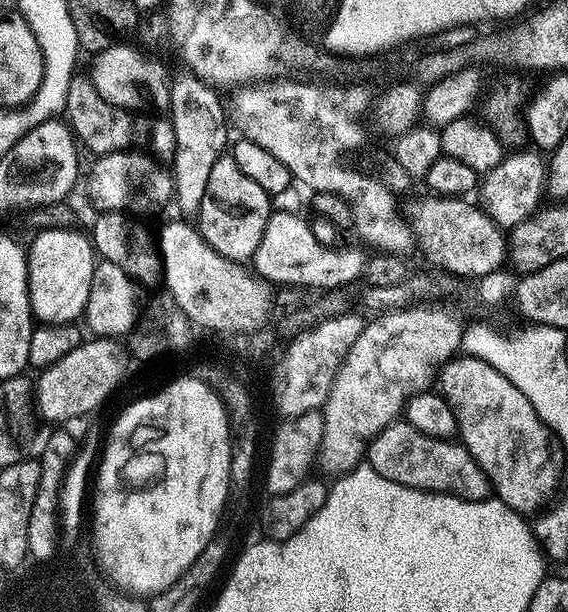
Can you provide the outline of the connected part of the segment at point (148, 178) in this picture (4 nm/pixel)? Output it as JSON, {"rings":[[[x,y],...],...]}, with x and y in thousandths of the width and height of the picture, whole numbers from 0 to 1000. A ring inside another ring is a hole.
{"rings":[[[215,247],[173,255],[157,276],[157,322],[178,345],[218,345],[227,351],[283,342],[308,322],[308,289],[261,248]]]}

